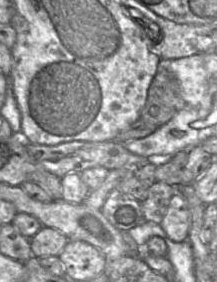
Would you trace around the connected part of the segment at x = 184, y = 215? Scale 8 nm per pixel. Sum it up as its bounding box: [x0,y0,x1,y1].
[160,193,191,242]

